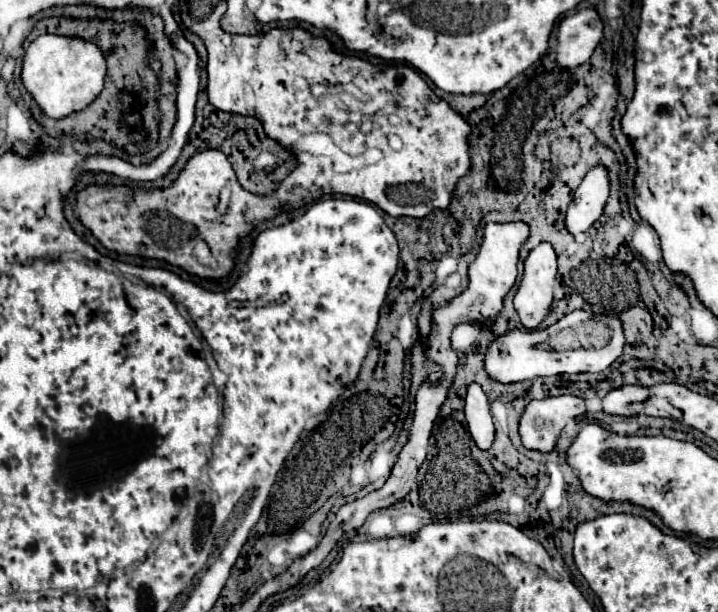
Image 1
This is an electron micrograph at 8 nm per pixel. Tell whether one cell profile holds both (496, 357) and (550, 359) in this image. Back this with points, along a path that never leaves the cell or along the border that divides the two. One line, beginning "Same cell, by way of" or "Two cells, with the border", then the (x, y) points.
Same cell, by way of (496, 359)

